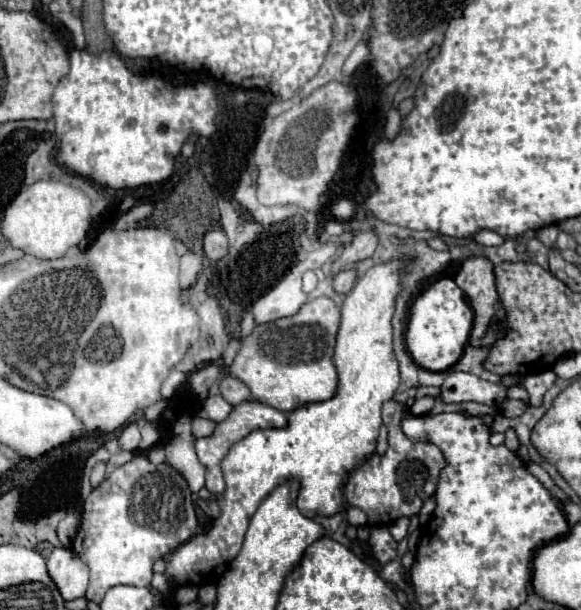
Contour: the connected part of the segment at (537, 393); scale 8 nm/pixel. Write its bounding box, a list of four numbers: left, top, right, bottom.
[523,369,557,407]

